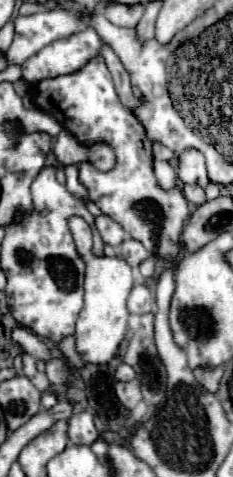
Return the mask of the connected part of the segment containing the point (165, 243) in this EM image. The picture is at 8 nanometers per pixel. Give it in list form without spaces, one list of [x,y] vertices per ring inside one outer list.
[[[98,56],[90,60],[74,74],[44,80],[32,94],[36,106],[52,114],[80,142],[108,142],[116,150],[116,166],[106,174],[98,172],[92,164],[80,164],[80,180],[88,186],[90,200],[106,216],[112,216],[112,220],[116,220],[130,238],[140,240],[148,252],[164,260],[174,260],[182,248],[180,234],[186,216],[190,216],[188,202],[182,188],[174,186],[172,190],[166,190],[158,184],[152,172],[152,142],[146,138],[136,116],[122,106],[104,58]]]

